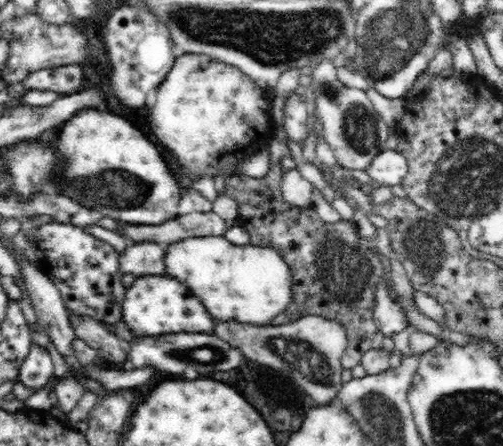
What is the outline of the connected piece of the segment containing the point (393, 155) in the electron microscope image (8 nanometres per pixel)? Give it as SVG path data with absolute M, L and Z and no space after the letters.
M395 150L381 151L371 165L366 168L366 172L373 181L381 186L393 187L403 183L407 177L408 163L406 156Z

